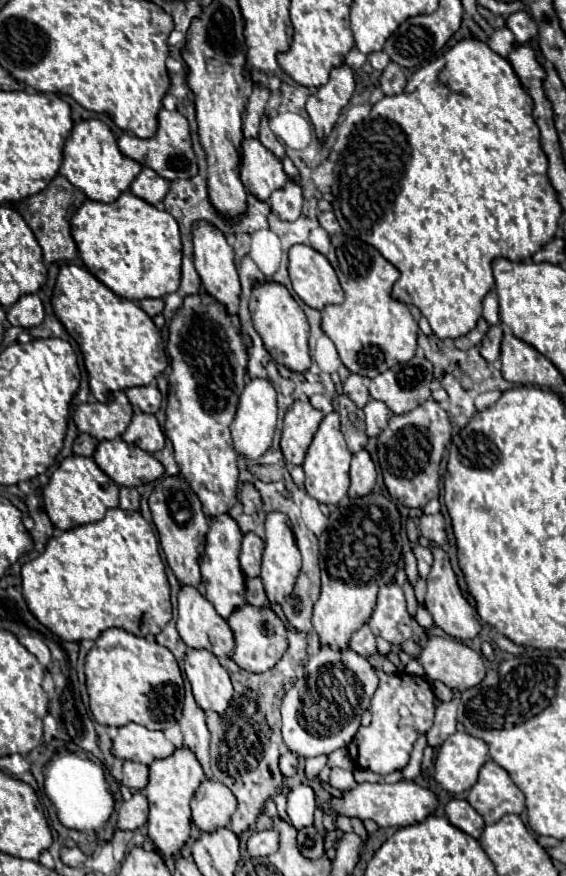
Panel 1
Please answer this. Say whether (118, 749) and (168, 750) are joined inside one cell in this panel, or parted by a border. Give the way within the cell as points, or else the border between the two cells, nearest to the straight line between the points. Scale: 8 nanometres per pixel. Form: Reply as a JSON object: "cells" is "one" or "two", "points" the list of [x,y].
{"cells":"one","points":[[140,744]]}

